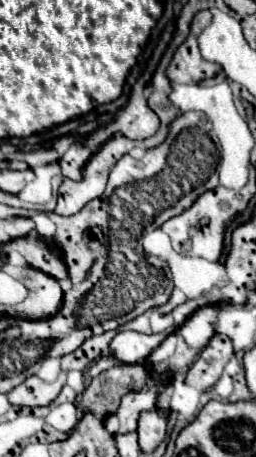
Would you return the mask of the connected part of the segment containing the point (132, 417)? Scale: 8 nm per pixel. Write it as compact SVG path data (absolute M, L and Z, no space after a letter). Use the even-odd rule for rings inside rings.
M163 381L159 383L149 383L147 385L147 391L141 391L141 393L127 393L123 399L121 399L121 405L117 409L117 417L119 417L119 433L129 433L129 431L135 431L137 429L137 421L139 421L139 415L143 411L149 411L149 409L155 409L155 403L157 403L157 395L163 387Z

